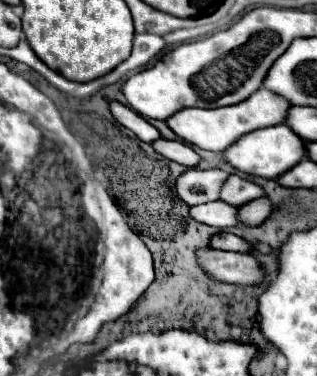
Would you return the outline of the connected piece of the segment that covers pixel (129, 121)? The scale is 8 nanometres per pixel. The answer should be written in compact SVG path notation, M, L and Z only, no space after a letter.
M111 102L109 108L111 108L113 116L115 116L125 128L133 130L141 140L145 140L145 142L155 142L155 140L161 138L161 132L159 132L153 124L149 124L143 116L139 116L137 112L133 112L129 106L123 106L123 104L119 104L119 102Z

